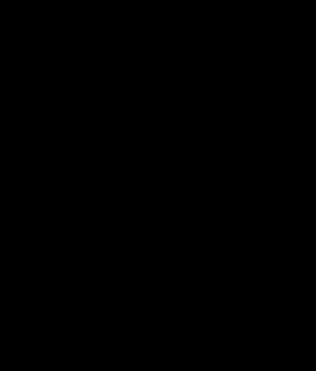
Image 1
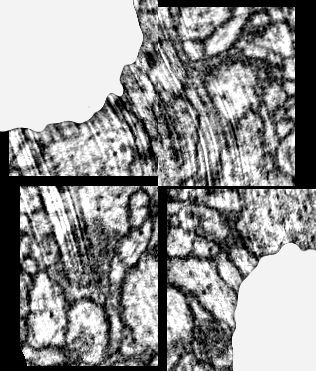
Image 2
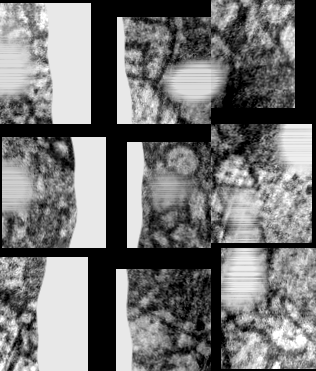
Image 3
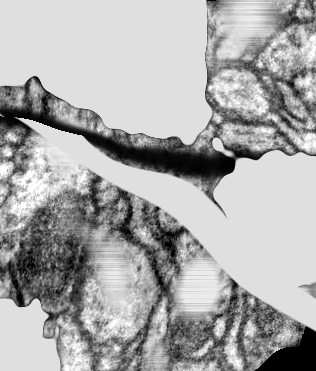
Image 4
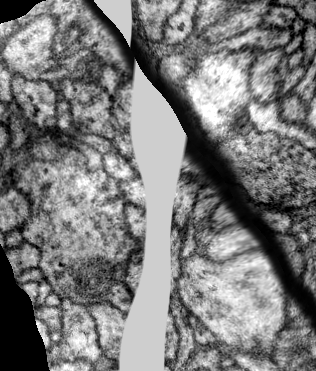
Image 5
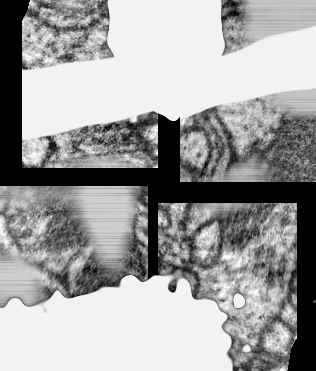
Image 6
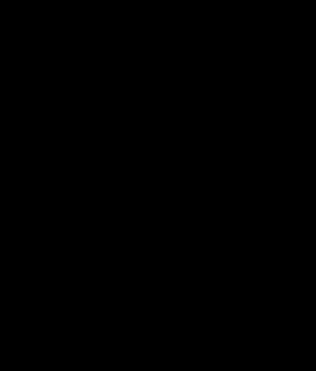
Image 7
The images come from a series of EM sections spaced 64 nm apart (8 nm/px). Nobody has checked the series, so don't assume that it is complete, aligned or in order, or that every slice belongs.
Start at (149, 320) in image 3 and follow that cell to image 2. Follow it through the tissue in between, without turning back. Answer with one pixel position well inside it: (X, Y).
(234, 87)

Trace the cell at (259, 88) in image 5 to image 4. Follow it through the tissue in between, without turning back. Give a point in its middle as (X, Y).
(298, 108)

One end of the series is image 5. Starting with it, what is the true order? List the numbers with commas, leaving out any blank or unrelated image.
5, 2, 4, 6, 3

